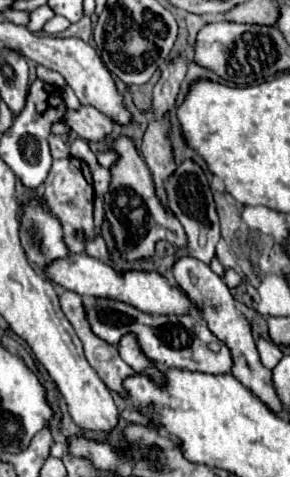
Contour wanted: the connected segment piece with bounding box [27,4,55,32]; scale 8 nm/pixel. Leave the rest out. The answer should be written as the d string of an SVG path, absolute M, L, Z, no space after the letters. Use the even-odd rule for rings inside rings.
M45 4L45 6L41 6L41 8L37 8L37 10L31 12L31 22L29 22L27 28L31 32L39 32L45 26L45 22L49 22L53 16L55 14L51 14L51 8Z

